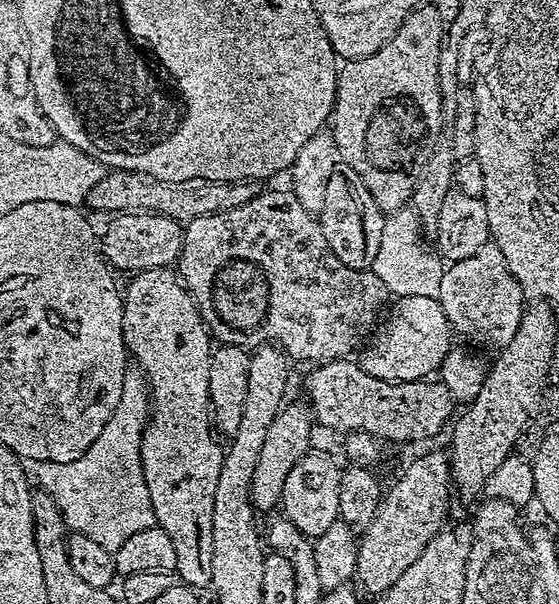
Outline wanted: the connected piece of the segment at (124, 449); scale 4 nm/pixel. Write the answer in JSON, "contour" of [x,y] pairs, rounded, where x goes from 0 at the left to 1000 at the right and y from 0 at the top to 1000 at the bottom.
{"contour":[[[254,624],[225,626],[216,632],[220,654],[213,667],[186,695],[177,720],[157,735],[156,747],[122,765],[77,765],[70,772],[70,791],[97,818],[114,859],[132,876],[136,871],[159,882],[154,886],[168,887],[200,914],[211,911],[236,877],[247,877],[265,863],[270,843],[267,808],[249,760],[252,704],[259,695],[256,682],[267,672],[267,646]]]}

